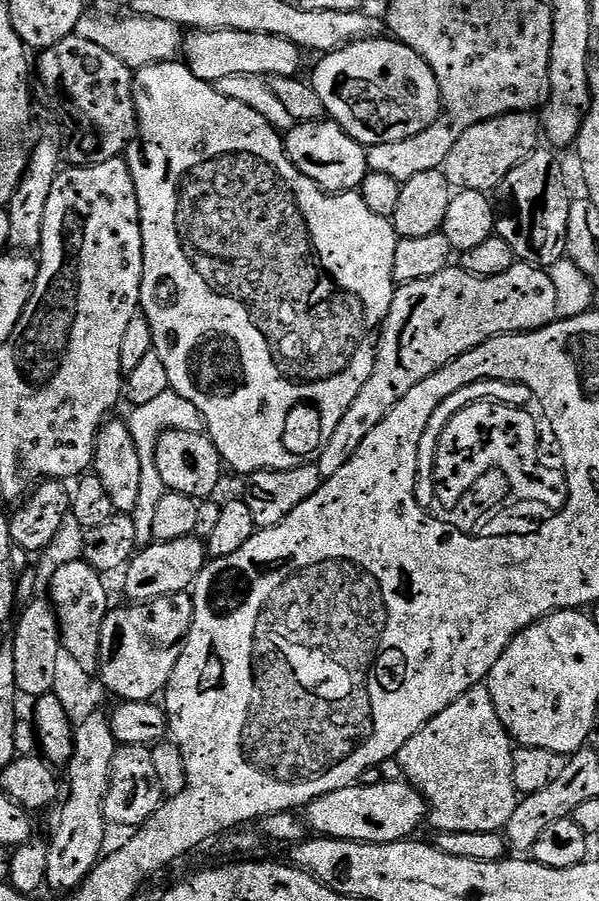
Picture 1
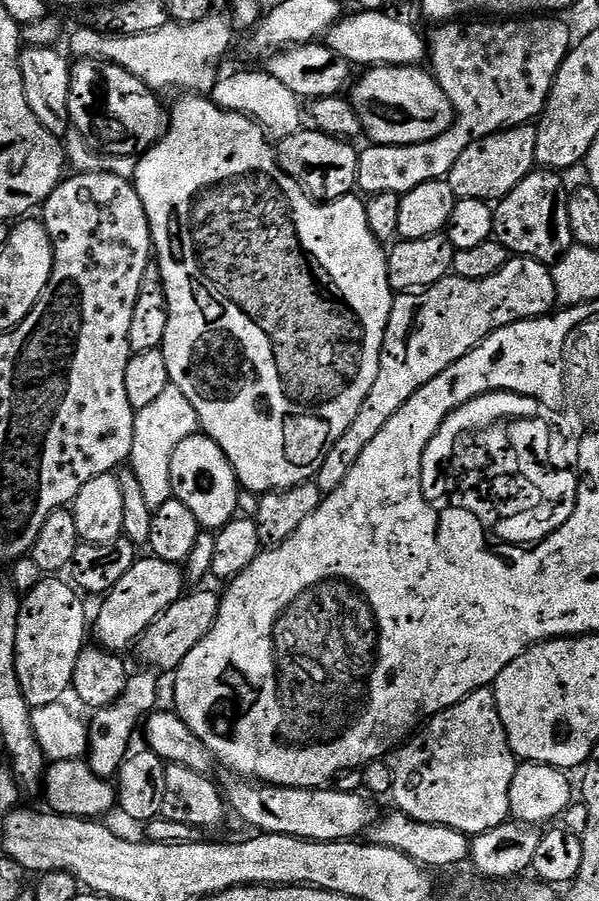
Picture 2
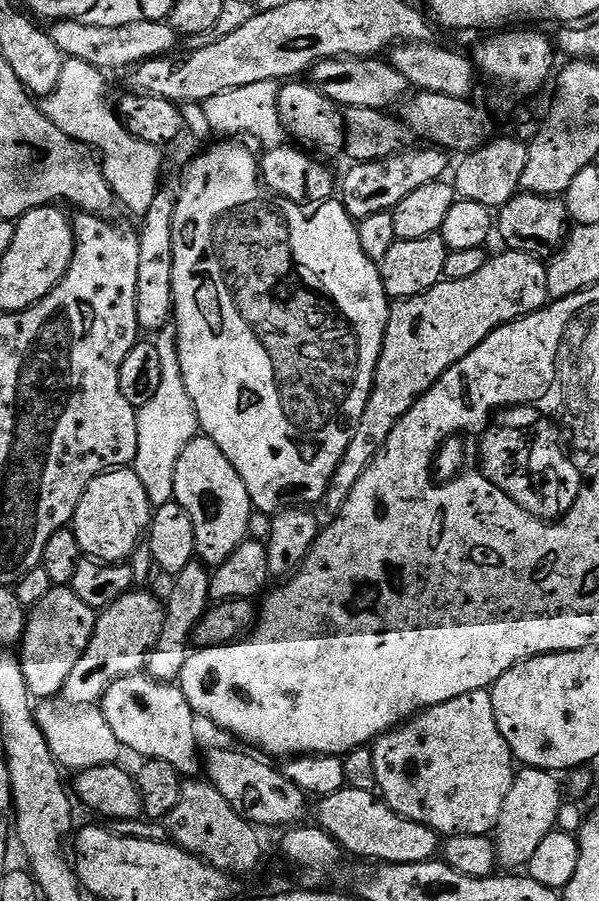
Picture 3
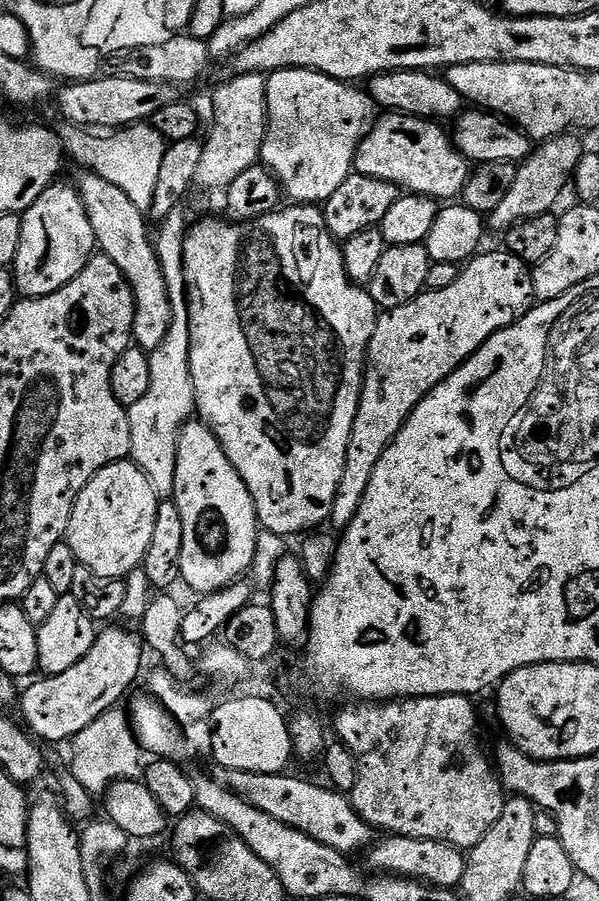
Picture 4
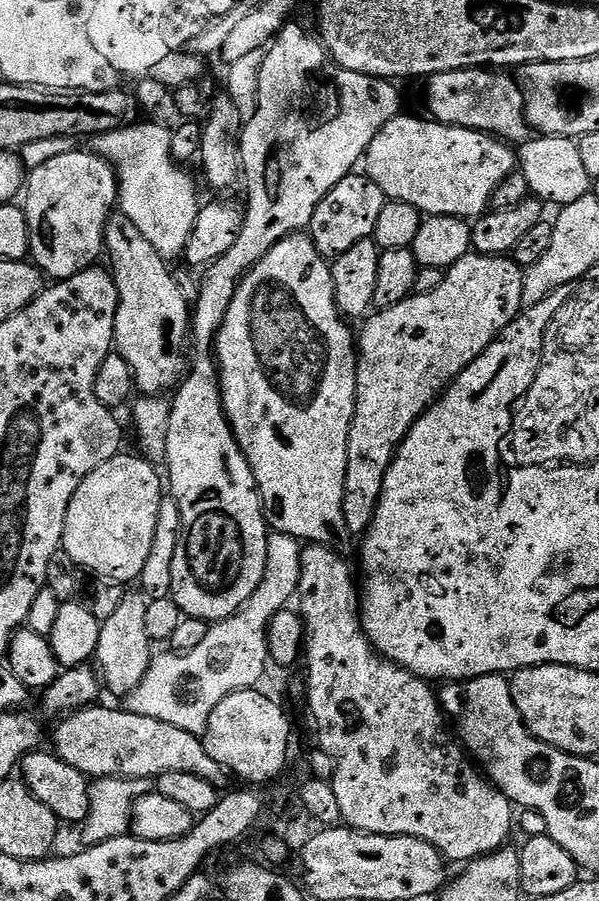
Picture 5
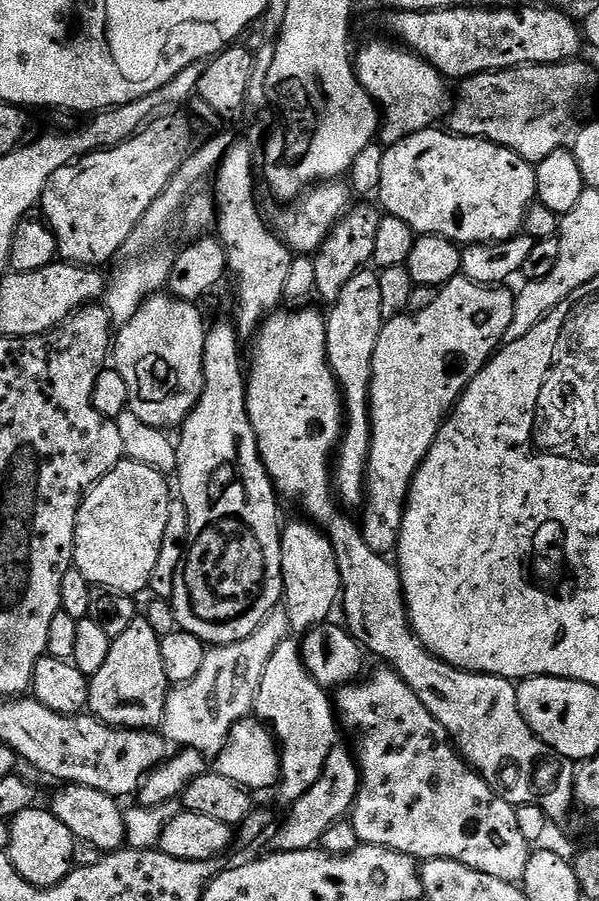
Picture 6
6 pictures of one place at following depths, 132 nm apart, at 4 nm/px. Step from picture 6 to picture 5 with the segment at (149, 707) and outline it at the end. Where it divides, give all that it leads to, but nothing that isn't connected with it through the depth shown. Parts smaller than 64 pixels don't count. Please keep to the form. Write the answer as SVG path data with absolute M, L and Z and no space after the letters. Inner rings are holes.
M129 595L114 618L103 621L99 646L96 648L95 659L100 660L99 671L102 673L103 683L107 691L109 688L114 695L121 698L127 698L142 683L154 659L154 641L148 629L150 600L147 595L139 595Z

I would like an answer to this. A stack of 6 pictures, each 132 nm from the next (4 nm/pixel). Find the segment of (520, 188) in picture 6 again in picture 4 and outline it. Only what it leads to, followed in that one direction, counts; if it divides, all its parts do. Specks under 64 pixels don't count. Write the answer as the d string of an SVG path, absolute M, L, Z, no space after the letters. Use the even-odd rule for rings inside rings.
M385 113L359 144L353 169L357 175L389 181L417 196L431 196L437 202L455 201L468 185L470 164L441 128L439 123L417 116Z

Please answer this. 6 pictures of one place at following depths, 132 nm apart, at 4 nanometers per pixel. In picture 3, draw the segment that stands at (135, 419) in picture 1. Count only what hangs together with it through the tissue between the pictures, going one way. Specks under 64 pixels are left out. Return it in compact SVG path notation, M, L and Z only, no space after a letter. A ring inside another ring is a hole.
M175 327L161 328L154 343L158 350L158 362L162 362L162 374L158 382L158 390L154 390L150 402L146 402L136 414L138 454L134 461L134 470L138 478L142 478L142 486L146 486L146 494L150 502L153 506L159 506L173 503L174 470L178 466L178 458L182 458L182 450L186 450L188 443L200 432L200 423L196 417L194 402L182 378Z

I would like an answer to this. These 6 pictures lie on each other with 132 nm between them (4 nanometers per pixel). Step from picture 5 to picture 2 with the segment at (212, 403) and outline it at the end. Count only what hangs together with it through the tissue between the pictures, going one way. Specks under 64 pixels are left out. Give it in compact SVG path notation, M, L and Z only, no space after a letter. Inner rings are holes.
M203 434L188 436L178 442L174 456L170 458L170 482L175 499L181 500L198 518L201 529L219 530L237 515L241 489L238 487L236 472L230 466L226 454L220 447Z

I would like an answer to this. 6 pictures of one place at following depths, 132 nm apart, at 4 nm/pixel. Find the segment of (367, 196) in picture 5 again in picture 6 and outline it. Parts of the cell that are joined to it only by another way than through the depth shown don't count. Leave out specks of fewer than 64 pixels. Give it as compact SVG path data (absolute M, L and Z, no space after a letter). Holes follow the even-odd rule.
M357 203L349 207L344 217L336 223L334 230L322 242L319 252L315 253L312 264L312 276L316 279L316 292L327 302L334 302L342 294L342 286L354 278L368 265L372 264L374 241L382 215L379 207L371 208L368 204Z

